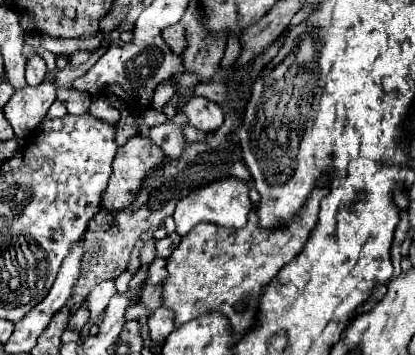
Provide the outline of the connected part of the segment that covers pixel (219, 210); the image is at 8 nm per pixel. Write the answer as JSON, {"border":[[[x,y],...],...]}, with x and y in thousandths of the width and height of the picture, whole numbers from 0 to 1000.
{"border":[[[528,504],[508,521],[494,521],[465,544],[455,544],[446,561],[436,561],[422,583],[417,617],[427,628],[427,656],[446,662],[460,651],[460,639],[480,628],[518,628],[533,639],[586,639],[595,628],[595,600],[610,589],[605,561],[600,561],[600,515],[586,504]]]}

